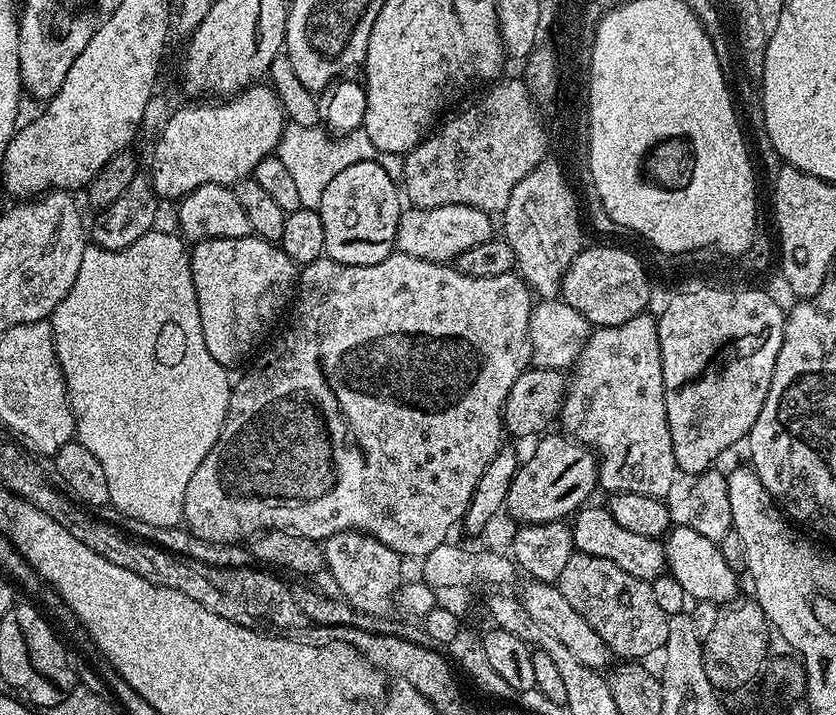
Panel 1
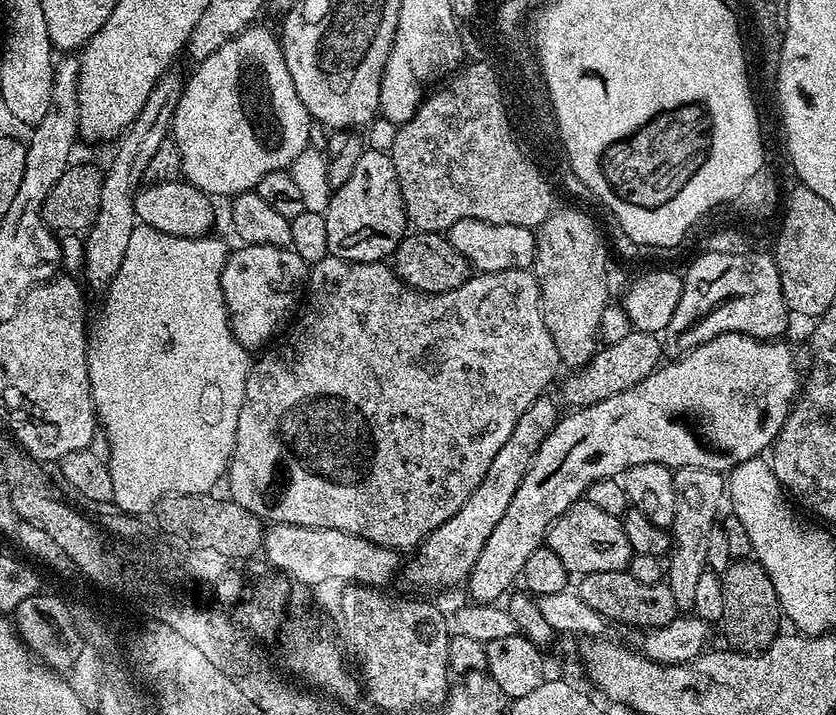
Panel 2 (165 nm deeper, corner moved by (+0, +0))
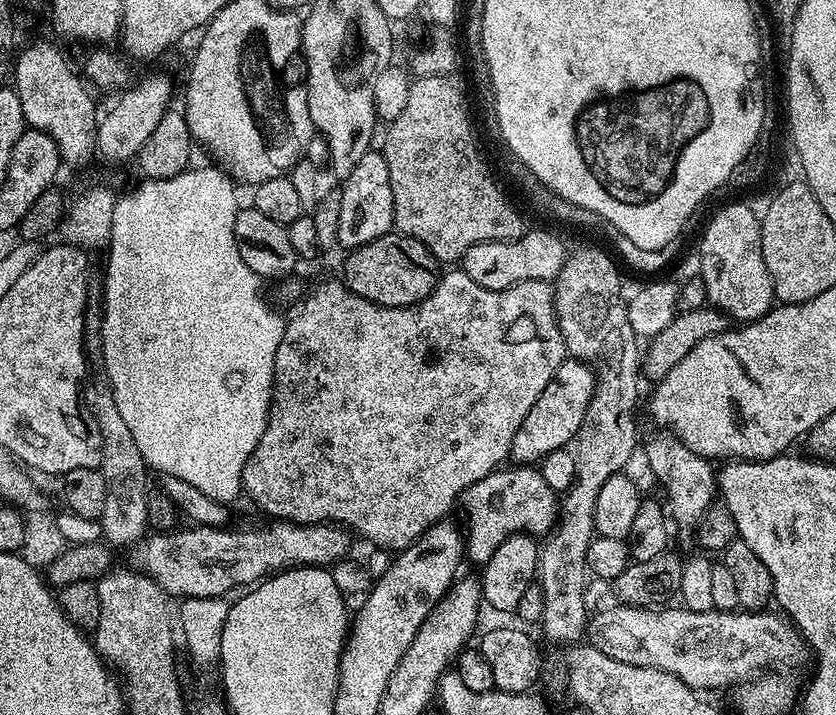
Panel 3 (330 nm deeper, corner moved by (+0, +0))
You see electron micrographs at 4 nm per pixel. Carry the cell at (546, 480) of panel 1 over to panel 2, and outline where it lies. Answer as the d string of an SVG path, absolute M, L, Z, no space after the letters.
M727 332L714 337L713 340L706 341L704 344L699 344L694 351L688 352L685 356L665 363L646 378L642 378L642 382L638 382L638 386L630 386L630 390L622 390L622 394L613 394L611 398L602 398L602 402L594 402L585 408L578 408L561 415L554 426L554 430L550 430L550 434L546 434L546 442L542 442L542 446L538 446L538 454L534 454L534 458L522 478L517 492L514 493L514 499L510 501L506 514L502 514L498 526L494 526L490 538L486 538L486 546L482 546L482 554L478 554L478 562L474 562L474 570L468 575L466 581L466 589L468 588L469 594L472 595L471 599L477 604L495 605L500 600L498 599L499 596L502 595L501 597L503 597L513 587L511 584L515 580L517 583L521 579L526 566L526 558L530 558L530 554L534 554L534 550L538 550L545 543L550 526L554 521L562 514L566 514L566 510L570 510L573 502L581 499L594 482L623 477L629 468L639 464L665 464L667 468L673 470L678 468L701 468L702 470L714 470L715 472L727 474L746 460L763 457L775 444L776 435L782 430L782 426L788 417L788 411L791 410L802 387L801 373L796 373L796 360L792 357L791 350L780 343L784 342L779 339L756 340L753 336L747 336L741 332Z

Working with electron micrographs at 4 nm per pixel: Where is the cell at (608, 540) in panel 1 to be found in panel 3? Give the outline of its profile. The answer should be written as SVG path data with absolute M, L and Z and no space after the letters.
M536 466L501 467L486 478L474 482L462 497L466 527L466 556L476 566L482 566L492 557L496 547L515 532L523 532L533 538L547 537L556 526L560 514L558 493L546 486Z

